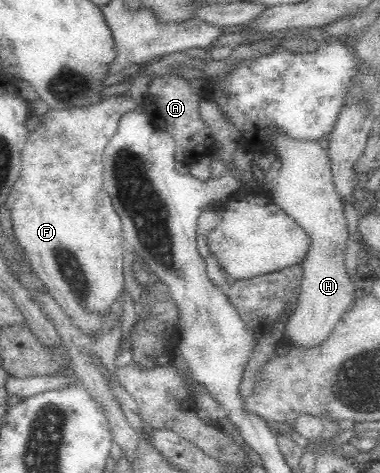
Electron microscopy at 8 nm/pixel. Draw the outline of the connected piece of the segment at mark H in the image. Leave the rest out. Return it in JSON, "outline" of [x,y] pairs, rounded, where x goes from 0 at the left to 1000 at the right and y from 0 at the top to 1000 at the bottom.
{"outline":[[[726,266],[713,268],[708,283],[711,315],[737,336],[742,353],[689,397],[816,499],[816,522],[792,552],[792,617],[750,687],[747,717],[768,734],[816,742],[858,723],[905,660],[942,630],[937,603],[921,592],[905,554],[916,510],[911,461],[879,395],[863,317],[853,317],[834,298],[761,294]]]}

